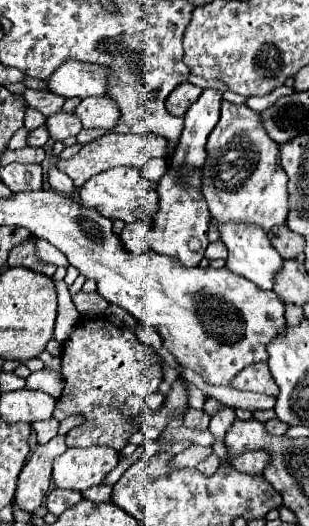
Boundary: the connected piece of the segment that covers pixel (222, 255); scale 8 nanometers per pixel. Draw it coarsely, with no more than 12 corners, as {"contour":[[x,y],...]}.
{"contour":[[223,241],[209,243],[205,257],[227,259]]}

